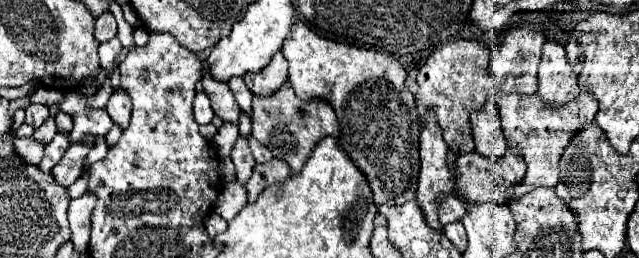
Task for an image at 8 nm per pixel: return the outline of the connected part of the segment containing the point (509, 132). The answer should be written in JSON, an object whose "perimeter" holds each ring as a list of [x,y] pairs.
{"perimeter":[[[584,88],[584,92],[580,92],[576,96],[576,100],[566,102],[556,108],[552,104],[546,104],[538,96],[538,92],[520,94],[516,90],[510,90],[510,92],[498,90],[496,98],[498,98],[502,130],[508,140],[508,146],[516,148],[524,156],[524,162],[528,166],[526,176],[522,178],[520,184],[516,184],[516,190],[510,194],[510,198],[520,198],[538,186],[556,186],[558,184],[558,160],[560,160],[568,140],[578,130],[582,130],[584,124],[594,120],[596,106],[598,106],[596,96],[588,88]]]}

